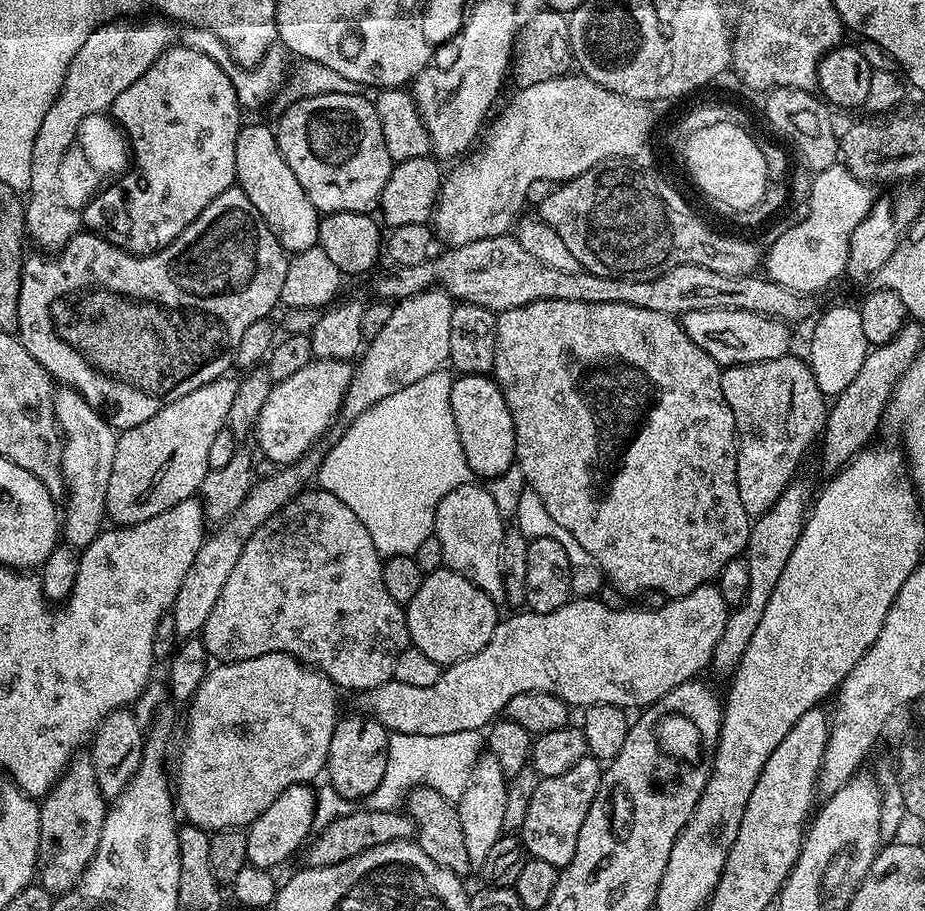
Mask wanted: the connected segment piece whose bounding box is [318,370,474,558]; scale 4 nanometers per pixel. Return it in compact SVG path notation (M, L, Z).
M441 370L426 374L426 378L418 378L414 386L406 386L406 390L398 390L398 394L390 394L390 398L382 398L382 402L370 406L370 410L347 425L340 441L325 451L320 464L319 487L334 494L338 502L346 502L346 506L358 514L362 526L370 530L370 538L374 538L381 558L414 556L418 546L434 535L438 502L442 502L450 490L473 483L474 477L458 438L458 426L454 426L454 410L450 410L453 377L446 373Z

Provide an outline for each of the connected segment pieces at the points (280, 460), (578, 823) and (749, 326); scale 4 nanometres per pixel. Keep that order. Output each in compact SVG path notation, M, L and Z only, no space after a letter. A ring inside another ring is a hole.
M313 358L302 370L290 374L290 378L273 383L270 396L266 398L266 406L262 406L262 414L256 423L255 443L260 443L260 452L276 466L290 466L296 460L308 455L309 450L321 443L320 439L328 432L328 427L341 415L344 406L344 395L352 381L354 368L347 360L318 360Z
M587 755L574 762L566 774L546 776L538 782L530 806L527 807L526 820L518 831L531 859L550 862L550 866L562 869L570 862L570 858L574 858L574 850L578 847L578 830L582 830L590 802L594 802L594 794L598 794L601 775L601 761Z
M690 310L682 318L690 342L702 346L710 358L721 366L753 364L789 355L792 332L783 320L754 314L750 310Z

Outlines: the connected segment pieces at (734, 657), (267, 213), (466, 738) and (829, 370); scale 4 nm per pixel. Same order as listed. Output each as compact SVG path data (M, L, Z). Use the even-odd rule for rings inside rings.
M794 480L788 484L778 502L752 523L751 534L748 536L748 547L744 552L747 565L750 566L750 583L747 587L746 598L729 613L726 627L714 645L710 663L711 671L716 671L724 678L731 677L732 673L736 671L736 667L742 662L742 654L746 654L746 646L750 646L750 638L754 636L754 632L762 620L766 603L770 600L770 594L773 593L774 586L781 577L782 569L786 566L786 561L793 553L793 548L800 537L811 496L812 493L810 494L804 483Z
M245 123L238 134L238 142L234 146L234 162L236 163L236 184L254 202L254 210L262 214L266 226L278 238L278 242L284 247L285 252L295 254L302 250L310 250L320 243L318 238L318 226L320 225L321 213L316 211L314 202L306 198L306 190L302 190L302 185L298 178L294 178L294 170L286 166L286 158L282 158L282 150L278 150L275 131L264 124Z
M474 730L458 734L402 734L393 732L388 738L386 774L374 794L367 797L367 807L374 810L397 811L413 788L433 788L450 801L460 799L462 790L472 777L472 768L482 754L482 736Z
M836 304L830 307L814 326L810 338L808 365L826 396L837 396L854 380L870 350L863 333L859 307Z

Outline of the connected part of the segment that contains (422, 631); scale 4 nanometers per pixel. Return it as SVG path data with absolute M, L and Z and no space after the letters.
M441 567L425 575L418 594L406 606L408 638L411 647L422 650L442 666L457 664L482 650L490 642L498 623L497 601L462 574Z

